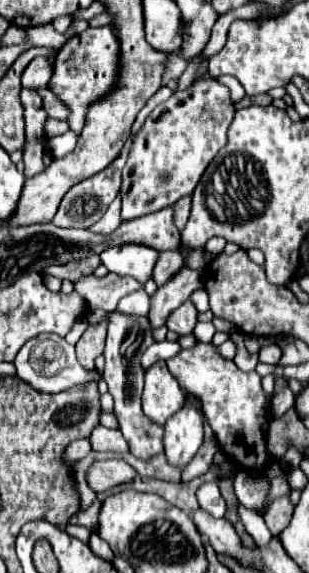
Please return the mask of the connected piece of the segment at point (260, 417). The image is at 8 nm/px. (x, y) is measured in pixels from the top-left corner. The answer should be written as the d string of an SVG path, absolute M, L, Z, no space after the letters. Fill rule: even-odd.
M204 345L204 347L192 347L192 349L182 349L176 357L168 359L168 369L170 373L178 379L180 387L188 393L194 393L200 397L202 401L202 409L204 409L204 417L210 425L210 429L214 431L216 439L222 443L220 449L232 457L238 465L246 467L246 469L254 469L254 471L262 471L262 467L266 465L266 461L270 461L270 455L266 451L266 431L268 431L268 423L270 423L270 417L266 417L268 413L268 397L266 393L262 391L262 385L260 385L260 377L256 371L252 373L244 373L240 371L234 361L228 361L228 359L222 359L214 345ZM232 435L238 435L238 445L224 445L228 439L232 439Z

